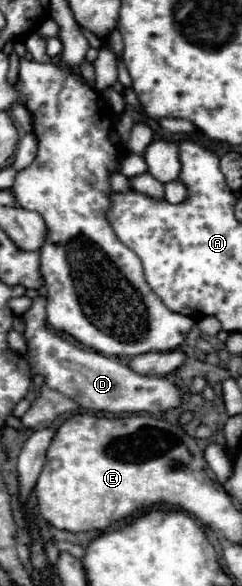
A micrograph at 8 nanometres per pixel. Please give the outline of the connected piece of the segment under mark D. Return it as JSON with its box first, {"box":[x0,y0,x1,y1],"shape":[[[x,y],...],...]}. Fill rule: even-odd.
{"box":[23,296,181,414],"shape":[[[37,296],[37,302],[23,314],[25,340],[29,344],[27,360],[35,374],[39,374],[47,386],[59,390],[67,398],[75,400],[81,408],[109,414],[161,414],[181,406],[181,390],[167,378],[135,374],[129,366],[107,358],[95,350],[81,348],[61,338],[47,326],[45,298]]]}

